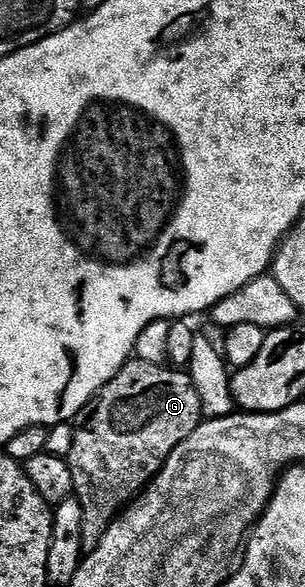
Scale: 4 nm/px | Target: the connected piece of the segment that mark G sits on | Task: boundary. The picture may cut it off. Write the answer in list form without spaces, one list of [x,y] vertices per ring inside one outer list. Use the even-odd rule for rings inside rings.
[[[132,358],[103,387],[82,417],[83,425],[75,428],[73,450],[66,456],[73,470],[75,496],[83,507],[84,553],[92,552],[105,538],[105,530],[109,530],[116,516],[154,480],[169,454],[204,419],[194,382],[186,371],[175,366]]]

